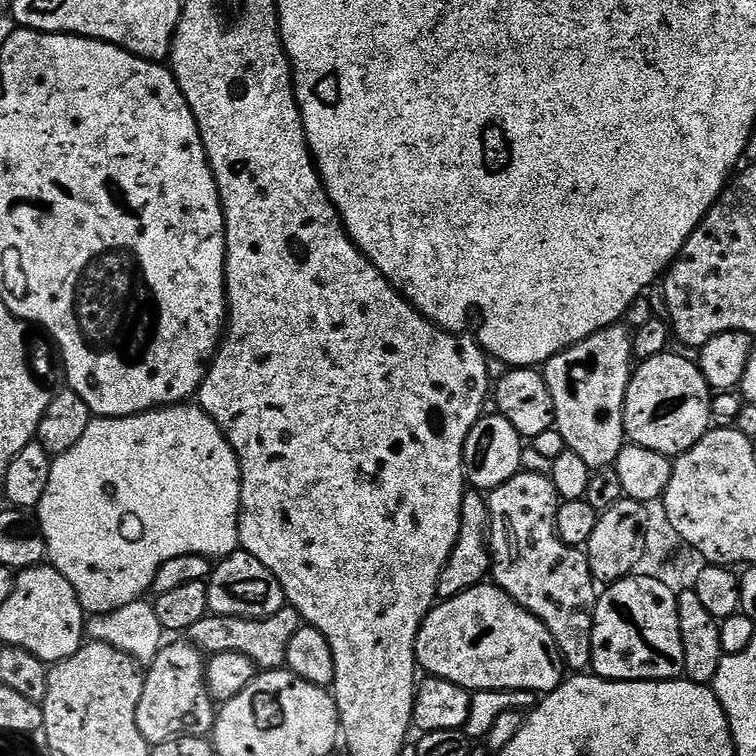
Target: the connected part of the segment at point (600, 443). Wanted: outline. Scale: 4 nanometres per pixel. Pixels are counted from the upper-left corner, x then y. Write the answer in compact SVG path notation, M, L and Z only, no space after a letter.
M621 322L590 334L590 338L550 358L542 368L546 386L550 386L550 398L554 398L554 427L562 434L565 449L578 454L578 458L582 458L582 462L586 462L586 466L593 470L611 469L626 443L624 403L628 383L632 380L634 371L633 333L630 328L628 332L626 325L627 323Z

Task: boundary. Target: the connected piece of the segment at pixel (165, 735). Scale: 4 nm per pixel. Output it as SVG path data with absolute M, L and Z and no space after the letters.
M191 642L183 643L165 643L144 673L136 721L149 746L179 736L208 736L216 724L218 704L208 692L205 653Z

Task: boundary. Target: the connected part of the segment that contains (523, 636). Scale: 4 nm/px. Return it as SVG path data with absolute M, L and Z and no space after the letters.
M491 582L433 607L418 630L416 662L428 676L448 680L471 693L510 690L547 694L566 679L564 656L554 642L554 634Z

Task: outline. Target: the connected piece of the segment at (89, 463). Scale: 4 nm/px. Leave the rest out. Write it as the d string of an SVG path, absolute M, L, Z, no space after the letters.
M192 402L169 404L166 408L152 408L137 416L105 416L94 418L90 426L86 426L86 434L78 446L66 450L66 454L55 457L50 470L50 482L46 482L46 494L42 494L38 505L40 512L39 535L44 537L44 545L48 548L47 559L51 567L57 568L74 586L80 595L80 604L85 613L97 614L118 610L128 603L139 601L151 589L158 570L166 562L183 556L207 556L223 558L231 556L240 548L240 463L230 446L230 442L204 409Z

